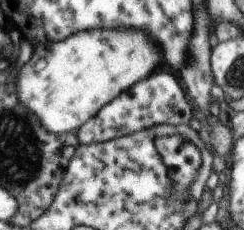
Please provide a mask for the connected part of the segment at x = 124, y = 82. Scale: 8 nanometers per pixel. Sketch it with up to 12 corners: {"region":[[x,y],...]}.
{"region":[[141,30],[37,43],[19,100],[78,130],[163,62]]}

